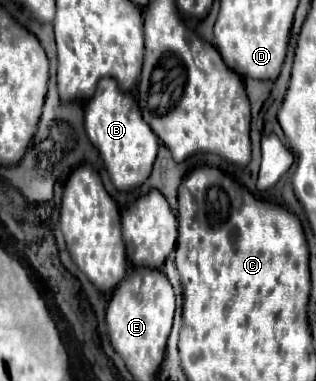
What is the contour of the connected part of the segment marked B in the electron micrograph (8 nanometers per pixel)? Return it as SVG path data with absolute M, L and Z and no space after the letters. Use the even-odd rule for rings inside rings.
M110 76L98 82L94 96L86 102L84 128L90 142L98 148L112 184L118 190L136 188L150 176L160 144L158 136L154 136L154 132L150 132L150 126L142 120L134 96L130 92L122 92L118 88L118 82L110 80Z

